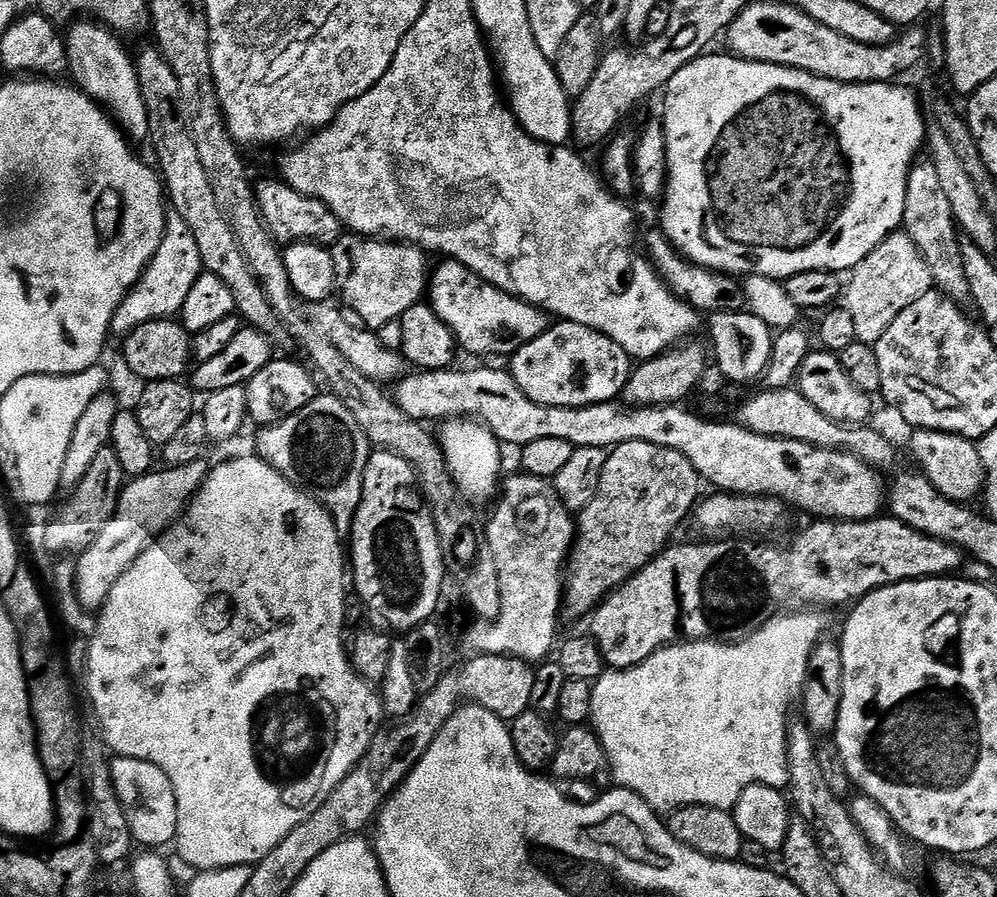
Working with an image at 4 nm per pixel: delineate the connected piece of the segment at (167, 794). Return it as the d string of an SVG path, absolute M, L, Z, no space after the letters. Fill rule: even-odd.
M116 756L111 766L116 793L128 819L133 841L148 850L164 850L167 844L169 847L178 830L178 802L170 778L149 760L136 760L132 756Z

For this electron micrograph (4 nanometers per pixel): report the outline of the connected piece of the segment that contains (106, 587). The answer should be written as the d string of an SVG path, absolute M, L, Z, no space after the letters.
M201 458L184 464L181 468L164 466L161 467L161 472L153 470L144 476L129 479L120 490L116 512L75 561L77 585L84 586L91 580L96 580L96 588L101 594L111 592L117 580L131 569L145 548L153 543L152 539L176 515L177 519L185 511L196 491L203 486L210 471L210 464L206 460Z

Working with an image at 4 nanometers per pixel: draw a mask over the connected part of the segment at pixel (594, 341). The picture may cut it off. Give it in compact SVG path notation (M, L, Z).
M556 322L538 338L524 344L510 357L510 371L514 382L534 402L551 408L585 408L591 404L607 404L617 399L616 395L627 389L630 379L630 358L618 342L606 334L581 324Z

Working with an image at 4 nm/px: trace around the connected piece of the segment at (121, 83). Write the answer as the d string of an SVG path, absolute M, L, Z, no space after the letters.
M99 23L76 24L66 32L67 71L72 72L75 87L91 96L114 117L129 141L149 139L146 102L138 82L135 59L120 45L121 37L113 29Z

